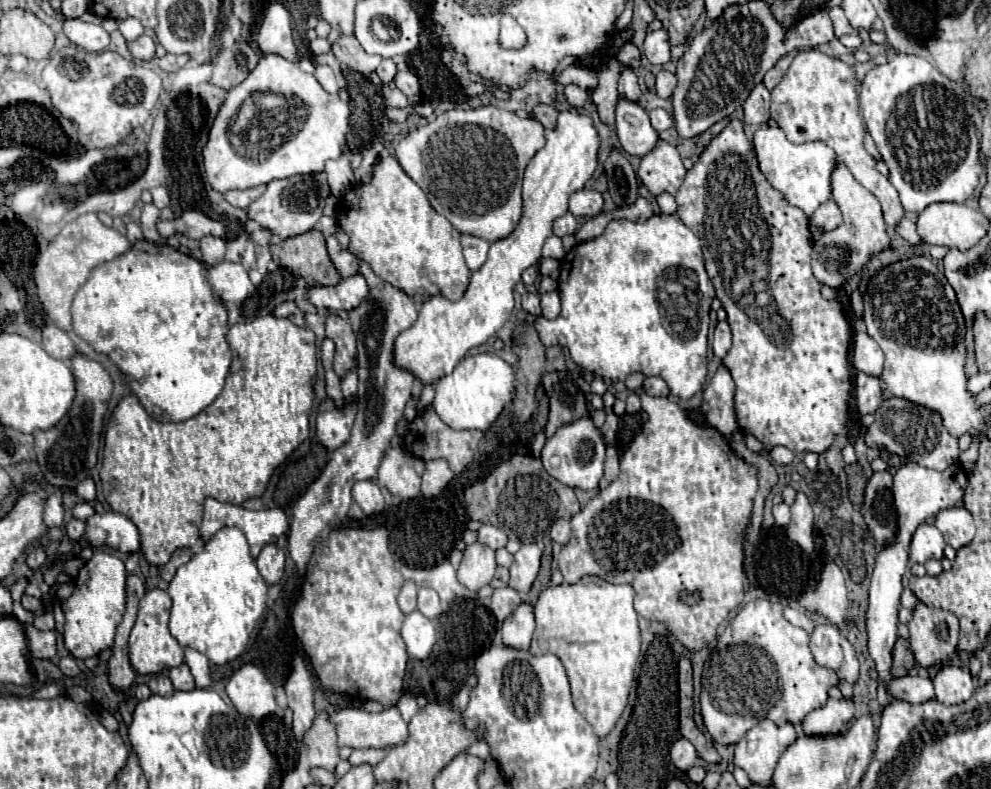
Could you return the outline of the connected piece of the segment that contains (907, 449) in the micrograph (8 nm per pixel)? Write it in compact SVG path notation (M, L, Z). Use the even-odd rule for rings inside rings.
M888 398L880 404L880 408L874 412L874 424L868 428L864 440L868 446L876 444L878 448L932 470L946 470L958 462L958 440L952 438L942 426L942 418L924 406L902 398Z

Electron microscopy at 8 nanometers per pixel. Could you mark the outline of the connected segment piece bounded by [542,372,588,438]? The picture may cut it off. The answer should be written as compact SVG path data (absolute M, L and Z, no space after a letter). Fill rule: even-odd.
M550 372L542 378L546 396L550 400L550 416L546 424L546 438L550 438L560 426L580 420L588 414L584 392L564 374Z

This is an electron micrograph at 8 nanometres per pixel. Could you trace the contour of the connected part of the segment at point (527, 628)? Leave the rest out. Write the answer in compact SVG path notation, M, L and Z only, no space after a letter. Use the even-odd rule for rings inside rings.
M530 604L518 606L502 626L502 644L516 650L528 650L534 634L534 612Z

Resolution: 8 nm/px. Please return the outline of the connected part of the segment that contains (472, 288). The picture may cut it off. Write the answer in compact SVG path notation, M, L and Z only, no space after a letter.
M572 110L558 114L558 126L554 130L546 130L546 146L526 168L522 186L524 206L518 226L512 234L490 246L488 260L470 276L470 284L460 300L452 302L442 296L432 296L422 304L416 322L396 338L394 362L398 366L412 370L412 374L424 384L436 382L450 374L470 348L488 342L488 338L504 326L512 314L512 294L522 272L538 262L544 240L552 236L554 218L568 212L570 194L582 190L596 170L598 144L600 138L590 116Z

